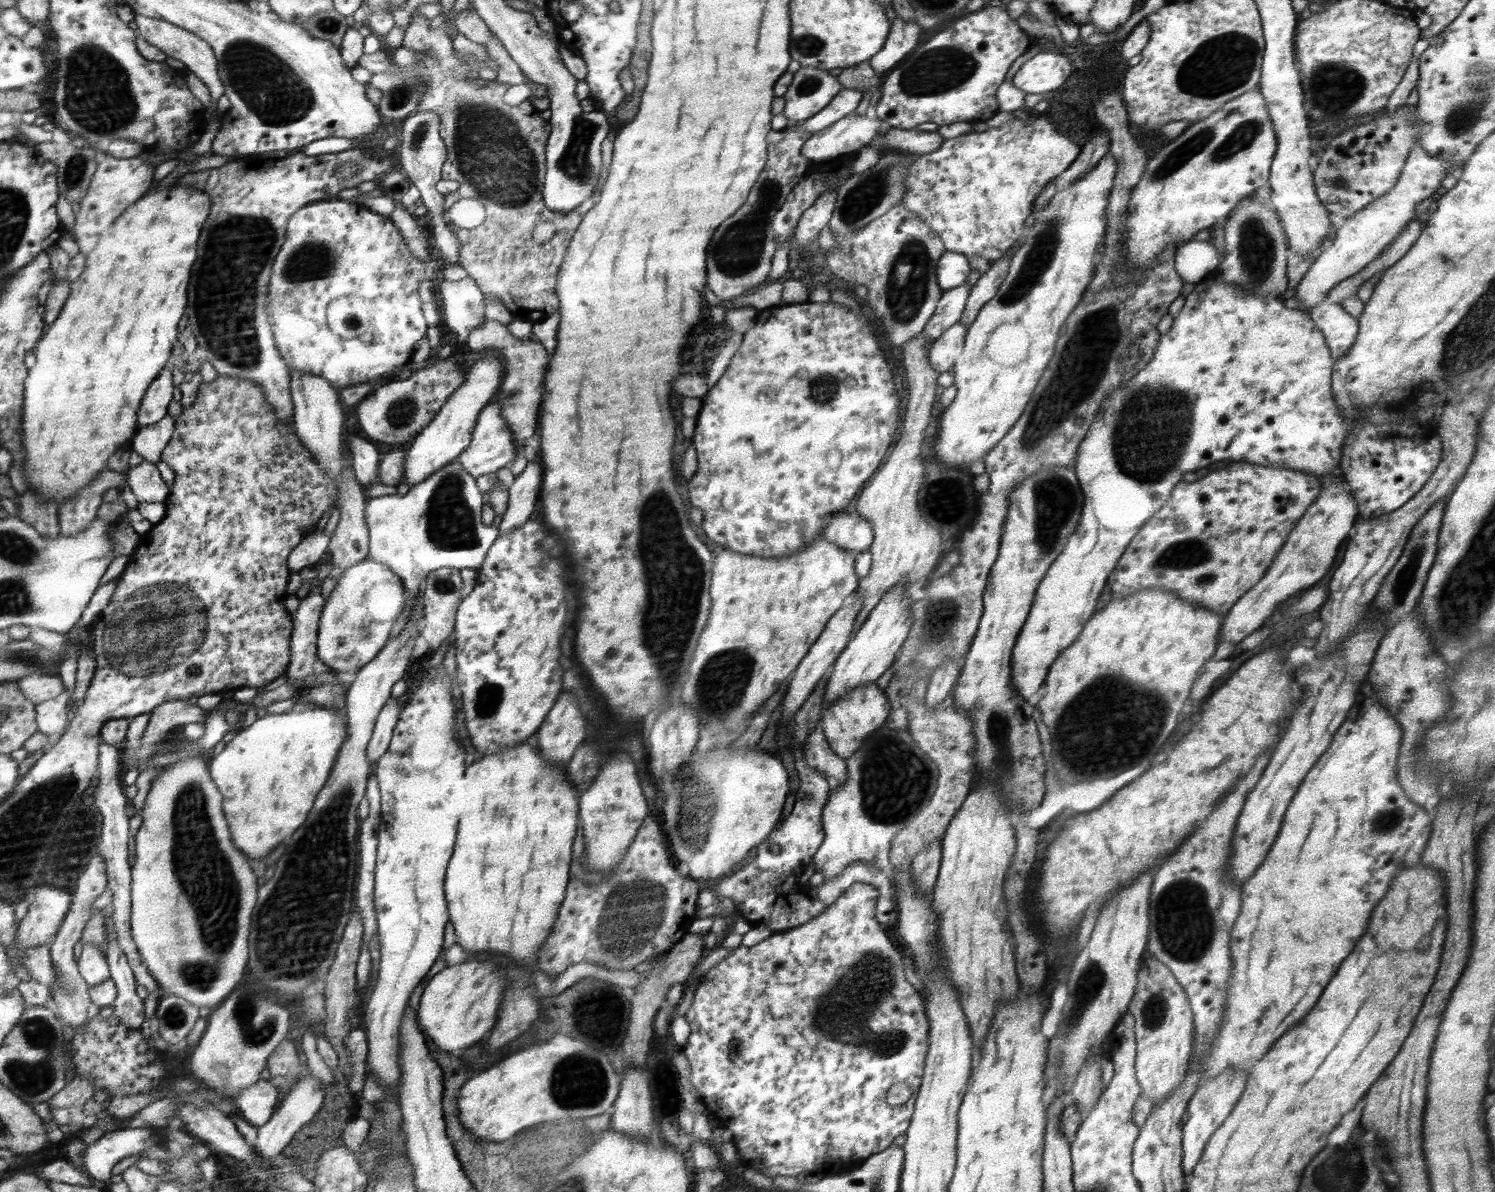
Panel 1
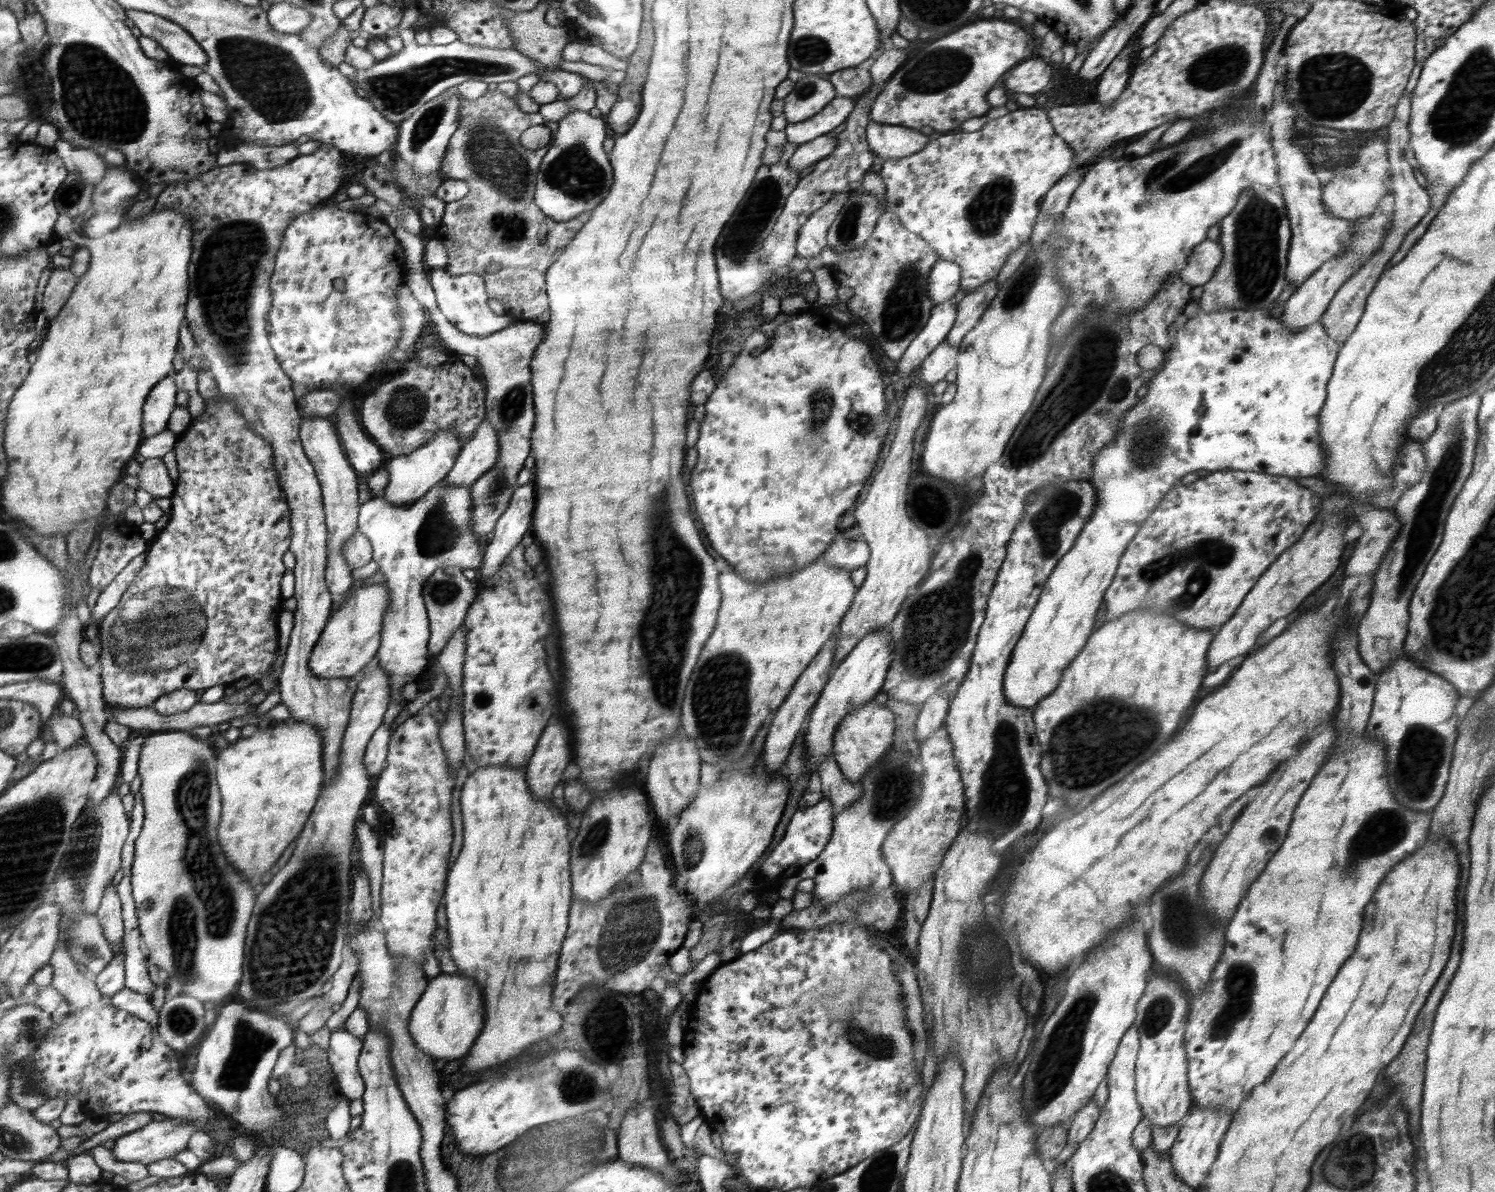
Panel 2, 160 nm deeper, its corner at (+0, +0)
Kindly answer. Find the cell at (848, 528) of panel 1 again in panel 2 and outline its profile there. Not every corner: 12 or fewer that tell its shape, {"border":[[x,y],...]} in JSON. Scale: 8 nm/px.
{"border":[[837,535],[822,556],[826,563],[851,572],[865,566],[869,546],[861,537]]}

